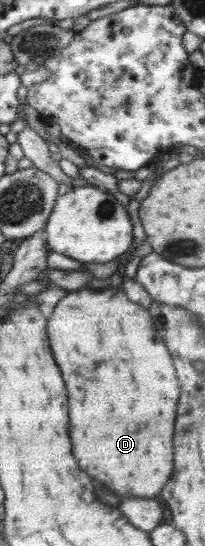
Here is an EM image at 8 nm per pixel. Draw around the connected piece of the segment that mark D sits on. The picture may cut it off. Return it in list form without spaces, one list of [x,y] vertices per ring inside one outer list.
[[[97,286],[68,292],[61,298],[53,309],[48,323],[49,344],[52,345],[53,357],[60,369],[65,369],[65,381],[69,381],[69,419],[71,419],[71,441],[73,441],[73,453],[77,453],[77,461],[81,461],[81,469],[89,473],[95,481],[105,483],[107,489],[111,489],[121,499],[133,497],[145,497],[153,499],[165,483],[173,475],[173,431],[175,431],[175,417],[177,417],[177,399],[179,399],[179,381],[175,377],[173,359],[161,341],[159,333],[151,327],[151,315],[141,305],[127,299],[127,295],[121,288],[113,286],[101,288]]]

